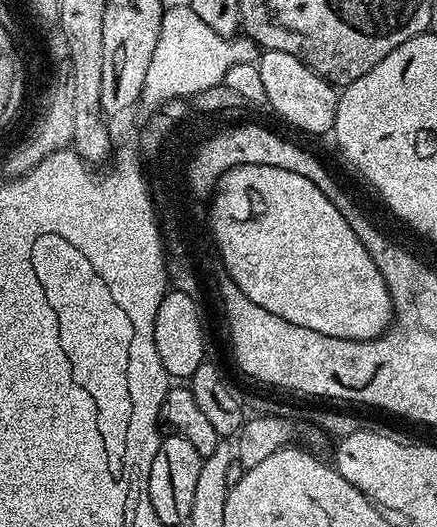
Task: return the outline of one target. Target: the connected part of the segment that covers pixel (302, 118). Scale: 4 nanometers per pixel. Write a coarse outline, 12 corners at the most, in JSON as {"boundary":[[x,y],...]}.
{"boundary":[[296,55],[257,62],[266,105],[306,133],[329,134],[339,90]]}

